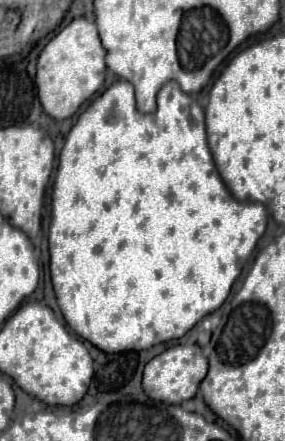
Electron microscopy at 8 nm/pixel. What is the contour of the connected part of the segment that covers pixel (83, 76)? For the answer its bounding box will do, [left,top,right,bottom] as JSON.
[38,18,106,120]

